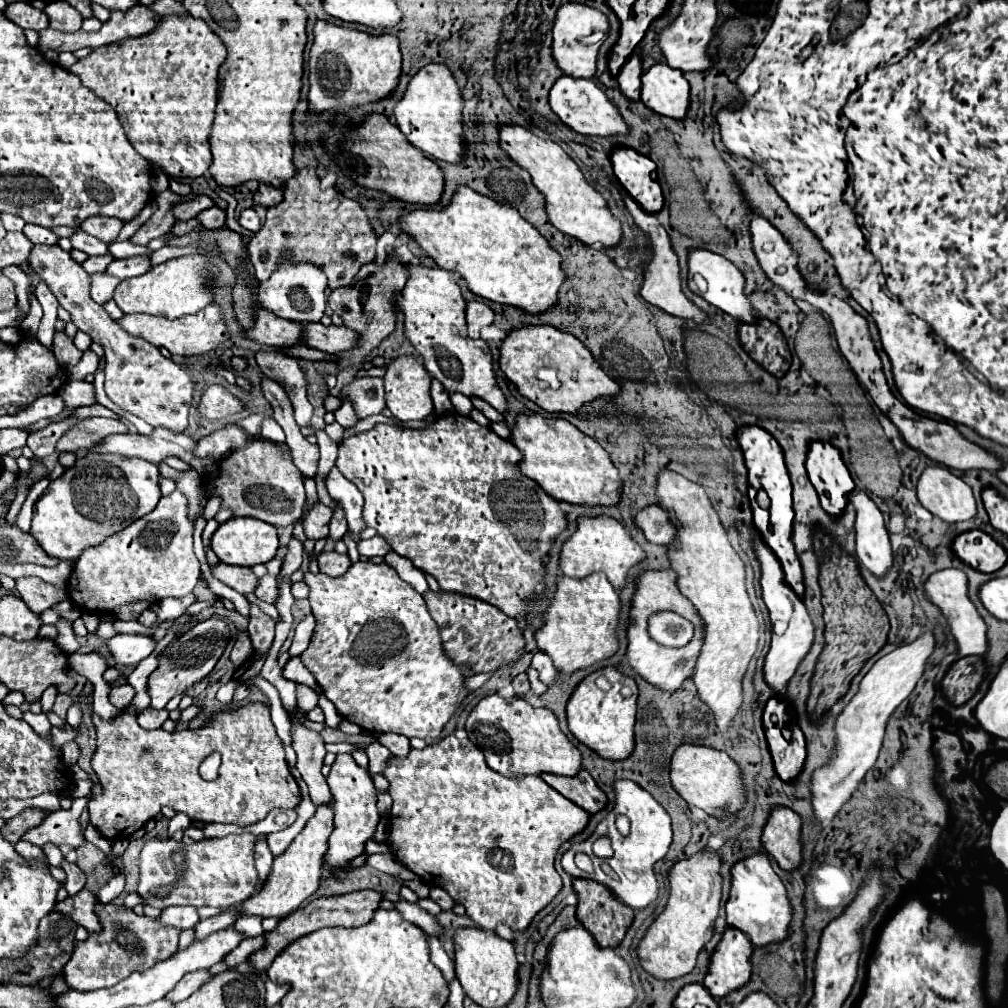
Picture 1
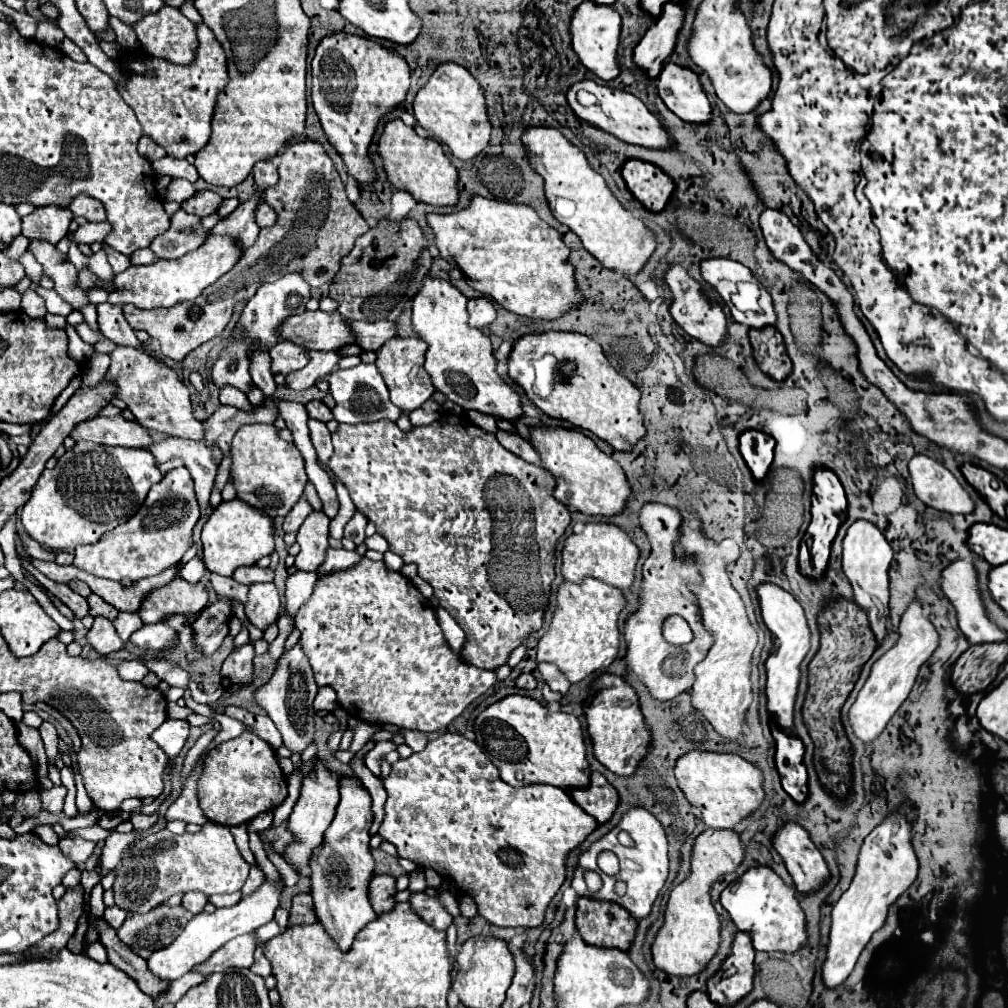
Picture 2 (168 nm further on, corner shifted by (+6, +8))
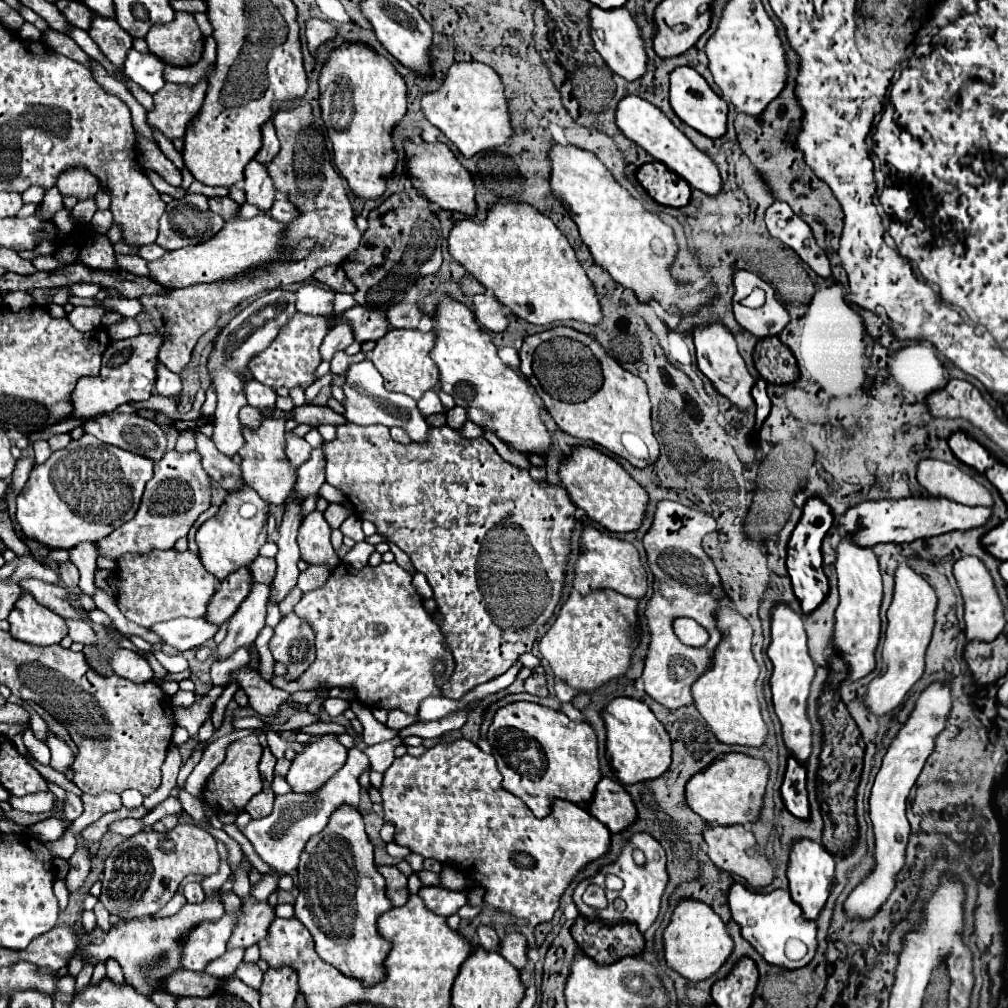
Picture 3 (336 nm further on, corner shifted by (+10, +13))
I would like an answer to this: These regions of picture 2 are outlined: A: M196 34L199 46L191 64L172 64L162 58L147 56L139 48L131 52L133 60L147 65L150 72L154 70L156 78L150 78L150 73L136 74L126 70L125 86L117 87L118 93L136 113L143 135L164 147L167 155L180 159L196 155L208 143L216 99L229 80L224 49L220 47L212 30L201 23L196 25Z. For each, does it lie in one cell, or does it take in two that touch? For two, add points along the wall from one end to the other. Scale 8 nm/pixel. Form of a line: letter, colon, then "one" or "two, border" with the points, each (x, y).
A: one

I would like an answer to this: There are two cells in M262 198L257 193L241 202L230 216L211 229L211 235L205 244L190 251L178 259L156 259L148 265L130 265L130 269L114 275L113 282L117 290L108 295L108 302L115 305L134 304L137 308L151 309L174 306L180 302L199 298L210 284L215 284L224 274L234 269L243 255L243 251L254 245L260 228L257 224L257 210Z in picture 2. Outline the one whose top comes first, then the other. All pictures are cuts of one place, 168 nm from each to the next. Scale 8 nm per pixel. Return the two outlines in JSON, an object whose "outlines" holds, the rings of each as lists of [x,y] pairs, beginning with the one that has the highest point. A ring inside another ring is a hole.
{"outlines":[[[[257,193],[250,195],[230,216],[223,217],[221,222],[211,229],[211,234],[228,234],[238,240],[245,251],[258,239],[261,229],[257,224],[257,210],[261,204],[262,198]]],[[[211,234],[205,244],[178,259],[156,259],[148,265],[130,265],[130,269],[114,275],[117,290],[108,295],[107,301],[115,305],[134,304],[137,308],[151,309],[194,300],[210,284],[215,284],[230,269],[234,269],[242,255],[243,248],[238,240],[228,234]]]]}

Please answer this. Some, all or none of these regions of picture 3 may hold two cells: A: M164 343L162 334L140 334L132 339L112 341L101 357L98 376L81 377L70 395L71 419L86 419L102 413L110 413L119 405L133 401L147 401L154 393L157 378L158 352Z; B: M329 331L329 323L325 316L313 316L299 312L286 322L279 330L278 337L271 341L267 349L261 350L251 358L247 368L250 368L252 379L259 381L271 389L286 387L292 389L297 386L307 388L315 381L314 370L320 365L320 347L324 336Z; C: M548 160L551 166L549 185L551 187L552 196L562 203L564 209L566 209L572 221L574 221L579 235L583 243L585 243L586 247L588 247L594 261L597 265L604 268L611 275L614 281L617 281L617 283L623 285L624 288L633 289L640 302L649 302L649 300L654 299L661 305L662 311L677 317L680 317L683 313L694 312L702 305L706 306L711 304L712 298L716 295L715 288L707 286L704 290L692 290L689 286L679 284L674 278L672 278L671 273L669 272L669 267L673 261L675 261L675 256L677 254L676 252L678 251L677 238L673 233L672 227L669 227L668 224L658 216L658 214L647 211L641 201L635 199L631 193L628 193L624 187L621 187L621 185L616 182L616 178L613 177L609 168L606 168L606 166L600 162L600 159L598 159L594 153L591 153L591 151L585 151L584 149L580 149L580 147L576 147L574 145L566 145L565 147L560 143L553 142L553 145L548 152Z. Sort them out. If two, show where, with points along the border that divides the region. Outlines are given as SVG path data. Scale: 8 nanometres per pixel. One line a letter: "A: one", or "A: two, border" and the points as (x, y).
A: one
B: one
C: one

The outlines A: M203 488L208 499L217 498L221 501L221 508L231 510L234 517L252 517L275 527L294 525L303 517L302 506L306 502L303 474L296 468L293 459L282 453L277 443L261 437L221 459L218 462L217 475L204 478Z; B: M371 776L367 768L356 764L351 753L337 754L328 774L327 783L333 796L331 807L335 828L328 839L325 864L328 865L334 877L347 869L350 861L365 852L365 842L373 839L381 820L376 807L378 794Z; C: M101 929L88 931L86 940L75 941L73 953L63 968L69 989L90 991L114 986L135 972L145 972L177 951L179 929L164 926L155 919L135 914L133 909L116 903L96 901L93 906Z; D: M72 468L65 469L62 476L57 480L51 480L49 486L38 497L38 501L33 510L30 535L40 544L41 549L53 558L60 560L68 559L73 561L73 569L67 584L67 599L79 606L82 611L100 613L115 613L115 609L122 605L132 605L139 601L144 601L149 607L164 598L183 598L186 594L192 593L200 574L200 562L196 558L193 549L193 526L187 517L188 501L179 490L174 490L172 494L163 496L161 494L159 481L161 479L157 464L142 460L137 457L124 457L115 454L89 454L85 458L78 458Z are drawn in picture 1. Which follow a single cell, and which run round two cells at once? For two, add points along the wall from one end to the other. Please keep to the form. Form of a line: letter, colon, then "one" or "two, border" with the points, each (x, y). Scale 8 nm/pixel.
A: one
B: one
C: one
D: two, border (163, 496), (150, 511), (129, 525), (108, 535), (99, 543), (91, 545), (73, 561)

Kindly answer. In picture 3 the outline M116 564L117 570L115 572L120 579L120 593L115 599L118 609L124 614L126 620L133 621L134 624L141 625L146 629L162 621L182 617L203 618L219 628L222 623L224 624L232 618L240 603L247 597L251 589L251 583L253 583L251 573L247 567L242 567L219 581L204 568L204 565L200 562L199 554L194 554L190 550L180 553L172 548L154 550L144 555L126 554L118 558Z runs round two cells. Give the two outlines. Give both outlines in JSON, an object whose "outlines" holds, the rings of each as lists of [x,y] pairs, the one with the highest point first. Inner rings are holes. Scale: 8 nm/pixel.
{"outlines":[[[[172,548],[144,555],[126,554],[116,564],[120,579],[120,593],[115,599],[118,609],[126,620],[146,629],[176,618],[203,618],[219,584],[219,579],[204,568],[199,554],[190,550],[180,553]]],[[[242,567],[222,581],[219,581],[217,592],[210,598],[209,606],[206,608],[203,619],[217,625],[226,623],[237,611],[240,603],[247,597],[253,579],[247,567]]]]}

